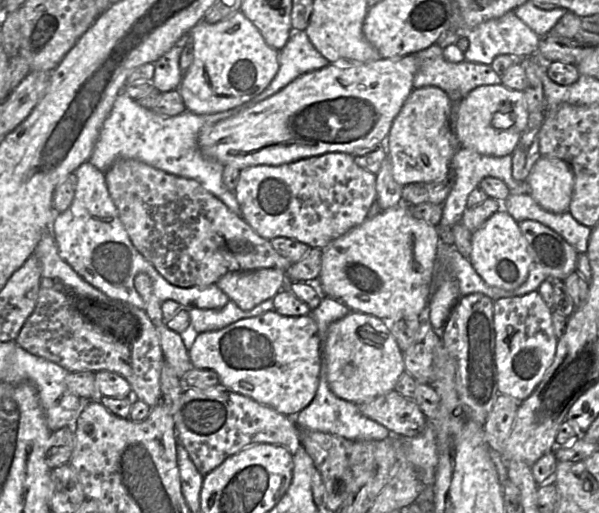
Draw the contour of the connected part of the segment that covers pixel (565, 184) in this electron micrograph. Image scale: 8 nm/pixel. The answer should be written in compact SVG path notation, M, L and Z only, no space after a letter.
M541 156L533 165L526 183L530 195L543 209L552 213L569 212L574 174L566 162Z

